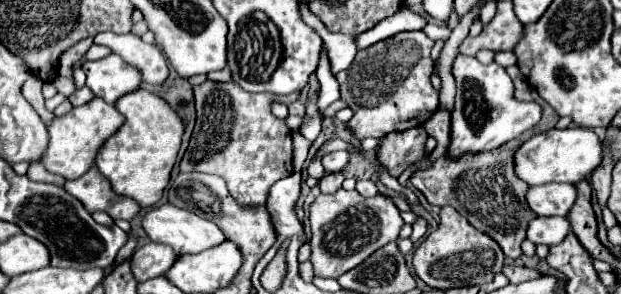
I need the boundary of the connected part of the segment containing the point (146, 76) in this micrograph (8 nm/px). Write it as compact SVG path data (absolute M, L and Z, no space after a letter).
M104 32L94 36L94 44L110 46L122 60L134 64L142 72L142 80L150 84L162 84L168 78L168 64L158 46L146 44L136 34Z

